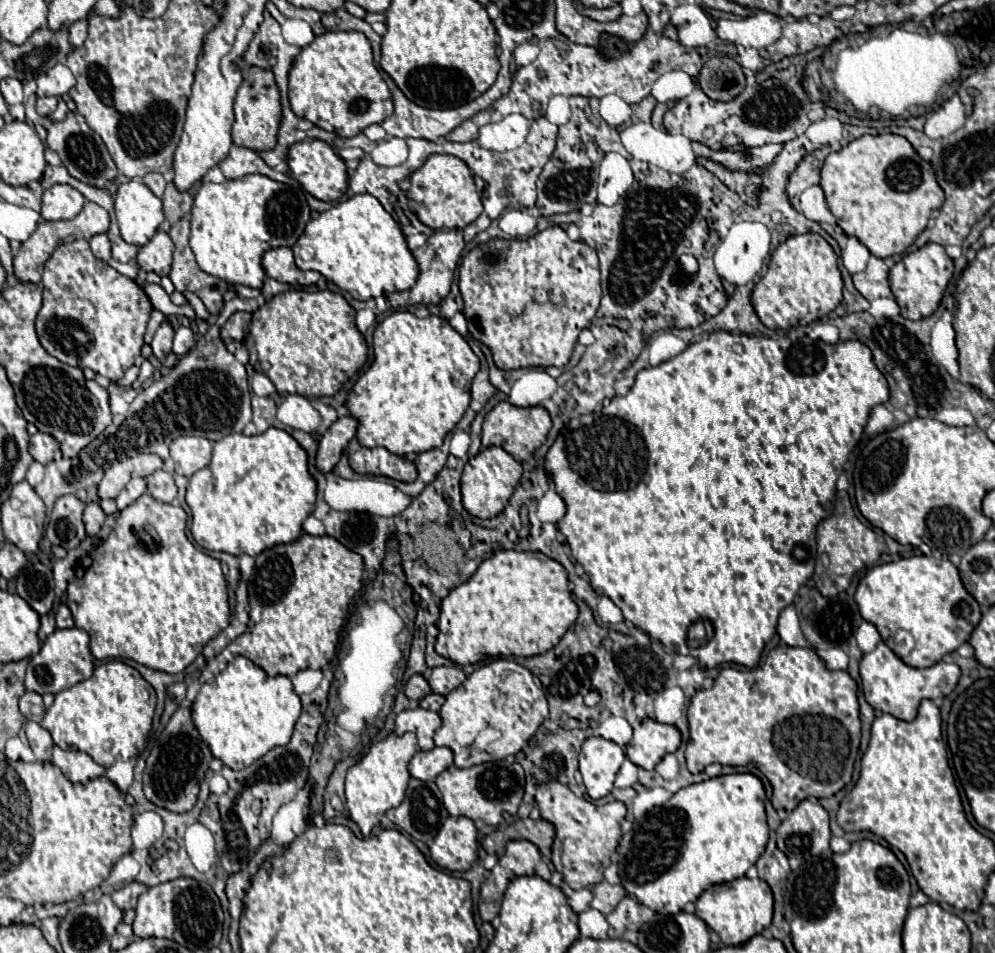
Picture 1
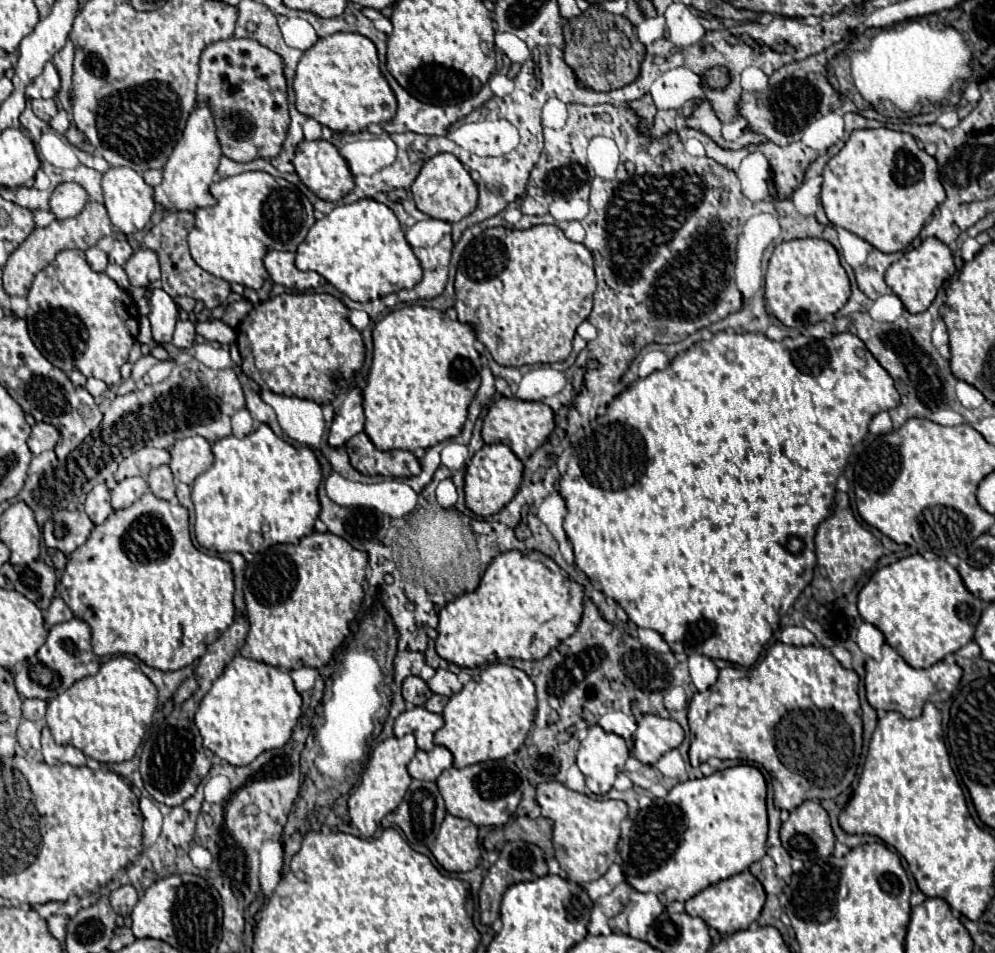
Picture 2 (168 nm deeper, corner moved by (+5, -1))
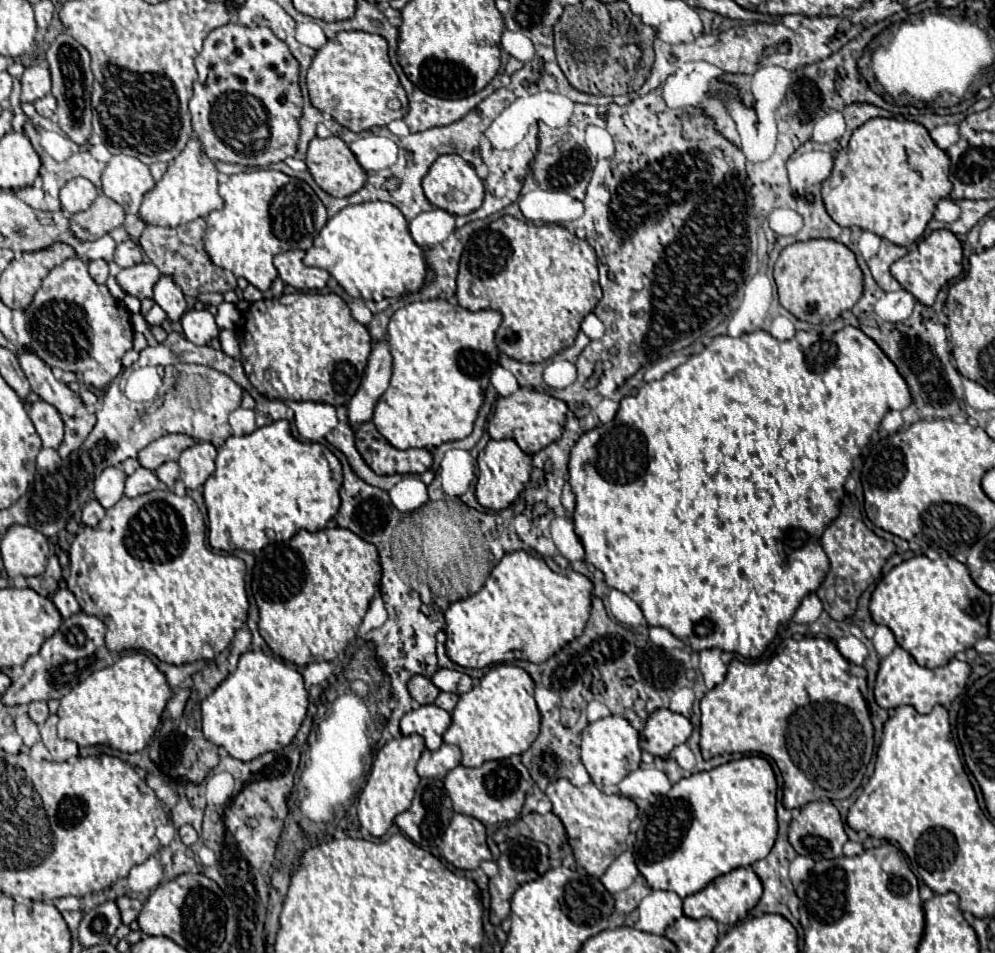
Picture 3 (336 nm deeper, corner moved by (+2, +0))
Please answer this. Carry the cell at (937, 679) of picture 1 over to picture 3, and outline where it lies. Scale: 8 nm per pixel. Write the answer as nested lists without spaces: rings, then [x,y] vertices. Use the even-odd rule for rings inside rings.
[[[896,646],[890,656],[880,660],[880,670],[876,676],[876,686],[874,686],[874,698],[878,706],[884,710],[896,708],[904,702],[906,706],[912,706],[916,712],[928,714],[934,708],[934,704],[948,706],[966,688],[968,676],[970,676],[970,666],[966,662],[960,662],[954,658],[946,666],[930,670],[930,668],[918,666],[906,650]]]

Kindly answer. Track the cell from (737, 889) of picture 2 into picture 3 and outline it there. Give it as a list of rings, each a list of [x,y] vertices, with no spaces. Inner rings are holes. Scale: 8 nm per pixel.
[[[750,866],[736,868],[730,874],[718,876],[714,882],[710,882],[698,894],[686,896],[684,898],[684,914],[688,918],[708,916],[708,918],[712,918],[716,922],[722,922],[722,924],[736,924],[736,922],[744,920],[752,912],[752,908],[758,904],[760,898],[762,898],[762,882],[754,874],[754,870]]]

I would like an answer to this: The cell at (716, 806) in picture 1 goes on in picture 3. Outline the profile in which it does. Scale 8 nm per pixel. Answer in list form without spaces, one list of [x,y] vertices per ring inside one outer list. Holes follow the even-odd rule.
[[[746,756],[676,782],[666,796],[646,810],[646,824],[636,832],[632,854],[638,872],[652,890],[670,890],[686,898],[706,888],[714,878],[766,858],[774,846],[776,830],[776,778],[772,766],[762,756]]]

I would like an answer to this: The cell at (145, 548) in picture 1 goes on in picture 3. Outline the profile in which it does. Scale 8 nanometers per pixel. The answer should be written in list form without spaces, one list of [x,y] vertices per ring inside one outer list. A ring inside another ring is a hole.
[[[152,490],[148,494],[142,494],[138,498],[126,498],[122,496],[116,506],[106,510],[106,516],[98,522],[96,528],[84,528],[76,534],[72,546],[70,546],[70,576],[66,580],[68,590],[76,596],[80,608],[84,614],[100,618],[108,632],[106,632],[106,648],[110,652],[122,652],[122,650],[146,650],[154,654],[158,660],[166,664],[188,664],[196,660],[210,660],[216,654],[220,654],[226,646],[230,646],[234,632],[246,622],[246,612],[248,612],[248,596],[244,590],[244,562],[235,555],[213,551],[206,546],[206,528],[202,514],[196,506],[196,502],[190,496],[176,496],[170,490]]]

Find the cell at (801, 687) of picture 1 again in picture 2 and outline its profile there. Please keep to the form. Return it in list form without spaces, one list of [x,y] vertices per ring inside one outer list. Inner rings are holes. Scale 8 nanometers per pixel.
[[[773,643],[767,649],[767,657],[763,657],[761,663],[753,665],[753,667],[725,667],[719,671],[719,679],[713,687],[709,687],[705,693],[695,693],[691,703],[689,703],[689,727],[691,727],[691,747],[689,747],[689,759],[693,767],[699,767],[701,763],[705,763],[709,757],[717,757],[717,759],[741,759],[741,761],[749,761],[749,763],[761,763],[773,777],[773,781],[777,785],[773,785],[775,789],[775,807],[779,809],[787,809],[793,811],[795,807],[799,807],[799,803],[809,801],[809,799],[833,799],[839,793],[843,793],[857,775],[857,767],[859,767],[859,757],[861,757],[861,749],[863,749],[863,725],[861,725],[861,717],[859,717],[859,675],[853,669],[845,669],[841,667],[841,663],[833,657],[833,653],[827,647],[821,645],[807,645],[807,647],[795,647],[795,645],[785,645],[785,643]],[[823,713],[833,713],[835,719],[825,715],[825,721],[821,723]],[[781,755],[791,755],[791,759],[795,757],[797,761],[791,761],[791,767],[783,765],[779,759]]]

